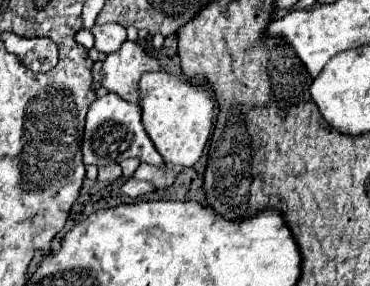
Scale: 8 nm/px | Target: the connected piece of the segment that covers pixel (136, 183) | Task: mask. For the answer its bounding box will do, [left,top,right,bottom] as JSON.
[122,177,156,199]

